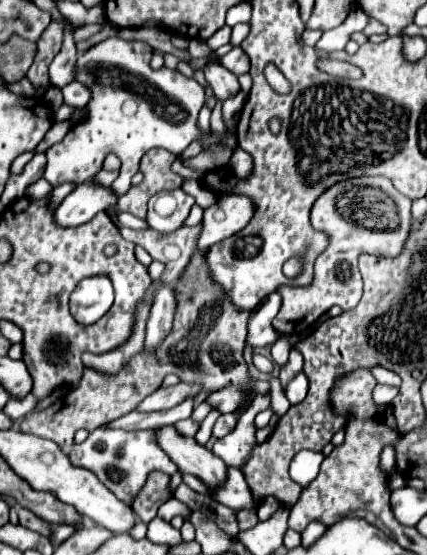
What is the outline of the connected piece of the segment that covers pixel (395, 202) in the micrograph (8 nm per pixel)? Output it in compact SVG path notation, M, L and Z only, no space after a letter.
M353 177L347 181L339 181L339 185L325 189L325 193L321 193L317 197L315 205L311 207L311 225L313 225L313 229L327 235L329 245L315 259L315 271L313 271L311 285L307 285L307 287L285 285L285 287L277 289L277 293L283 297L283 305L273 319L273 327L279 333L305 331L309 323L317 321L333 305L339 305L343 311L353 309L359 303L361 291L363 291L357 257L361 253L371 253L371 255L379 255L379 257L395 257L401 253L401 247L407 239L409 225L411 225L411 201L407 201L407 197L403 197L403 193L399 193L395 189L395 185L391 185L391 181L385 177Z

